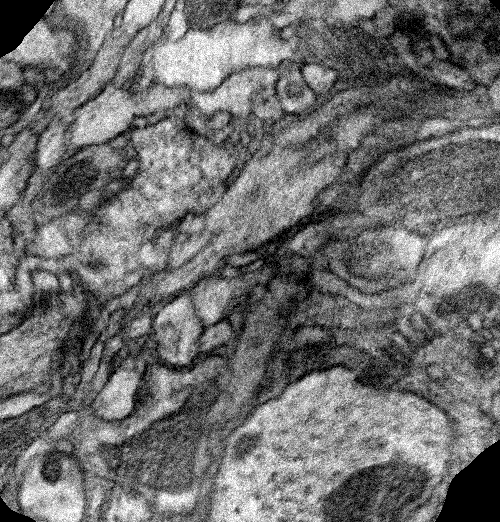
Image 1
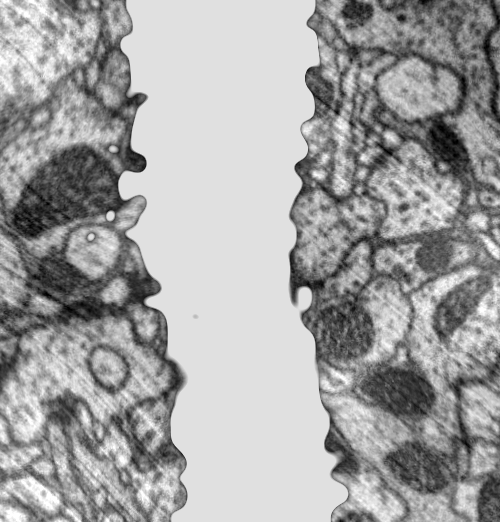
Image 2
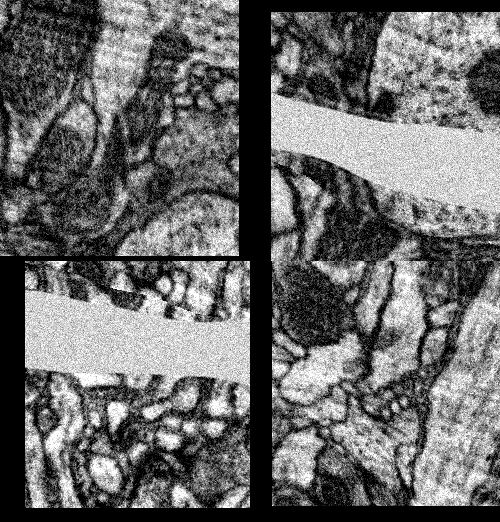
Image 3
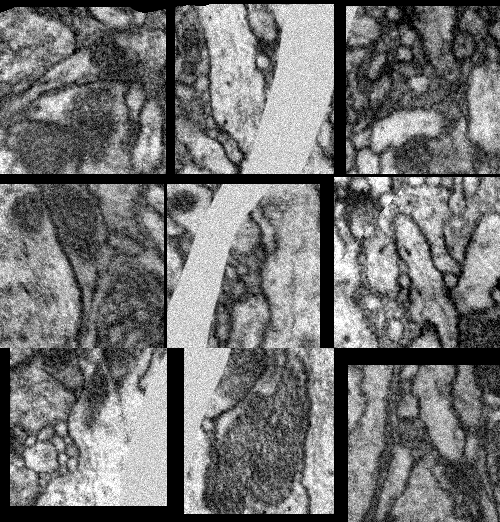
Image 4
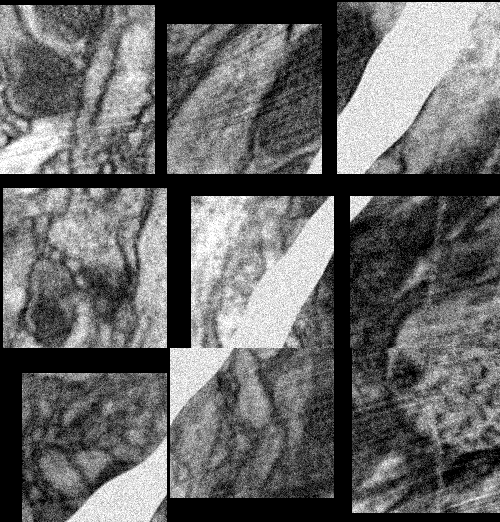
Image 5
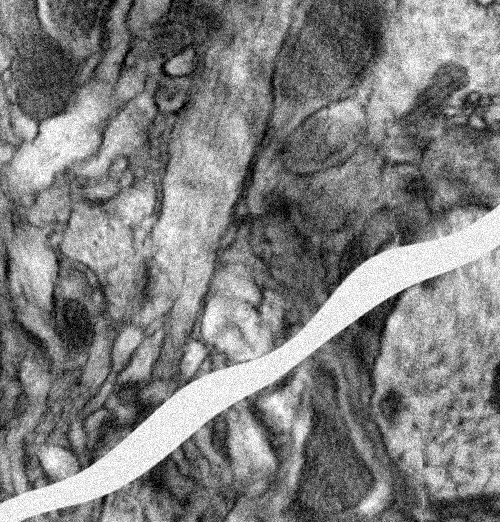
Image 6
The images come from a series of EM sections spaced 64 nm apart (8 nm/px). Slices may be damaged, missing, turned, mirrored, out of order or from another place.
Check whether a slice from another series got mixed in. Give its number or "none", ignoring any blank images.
2

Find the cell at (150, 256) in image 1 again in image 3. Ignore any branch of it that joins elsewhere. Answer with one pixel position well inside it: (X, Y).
(164, 285)

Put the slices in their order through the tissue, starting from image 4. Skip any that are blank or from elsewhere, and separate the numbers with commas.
4, 5, 3, 6, 1

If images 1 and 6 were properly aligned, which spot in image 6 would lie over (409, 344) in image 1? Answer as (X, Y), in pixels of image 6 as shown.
(412, 165)

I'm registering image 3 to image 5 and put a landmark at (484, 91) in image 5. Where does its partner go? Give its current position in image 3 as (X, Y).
(151, 27)

